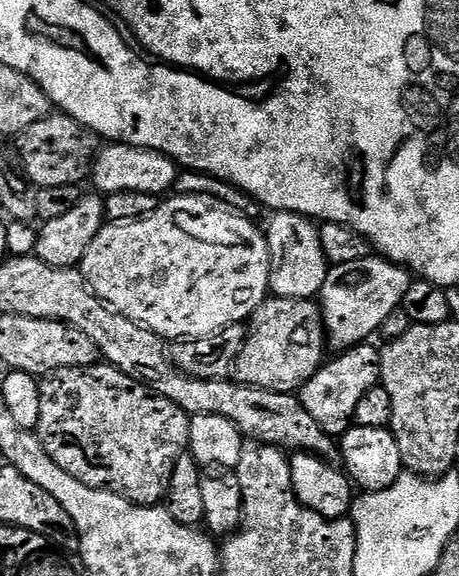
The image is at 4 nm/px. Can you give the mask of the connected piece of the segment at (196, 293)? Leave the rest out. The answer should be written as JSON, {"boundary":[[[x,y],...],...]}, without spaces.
{"boundary":[[[178,195],[170,198],[159,202],[156,213],[152,213],[146,219],[131,223],[110,223],[102,226],[100,233],[96,233],[96,241],[92,241],[92,245],[88,245],[88,253],[84,253],[80,264],[80,270],[82,276],[86,278],[86,284],[90,286],[94,296],[102,300],[107,307],[111,307],[113,311],[118,311],[124,317],[128,317],[128,321],[156,333],[164,341],[171,341],[170,339],[174,339],[173,341],[207,339],[210,335],[219,335],[225,327],[245,324],[259,305],[265,303],[271,294],[270,254],[265,234],[260,230],[260,227],[258,231],[259,224],[255,220],[245,219],[240,213],[215,203],[213,199],[205,199],[199,195]]]}

